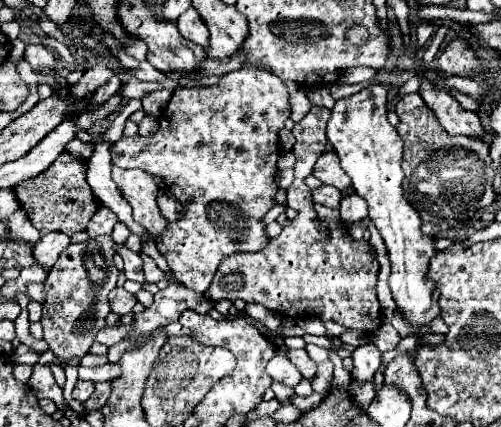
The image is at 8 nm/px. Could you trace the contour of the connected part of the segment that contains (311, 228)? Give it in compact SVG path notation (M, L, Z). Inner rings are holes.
M312 105L308 115L292 129L292 135L296 137L296 145L292 147L296 165L294 183L288 187L286 203L298 211L298 217L290 223L290 227L282 229L282 233L274 237L264 251L224 259L206 295L214 301L242 299L246 303L258 303L284 317L316 315L322 321L334 321L346 329L372 335L382 323L380 303L376 297L378 261L368 255L366 241L352 241L348 229L342 225L334 225L334 229L330 229L318 219L312 205L312 191L304 183L318 157L326 151L328 119L330 109Z

